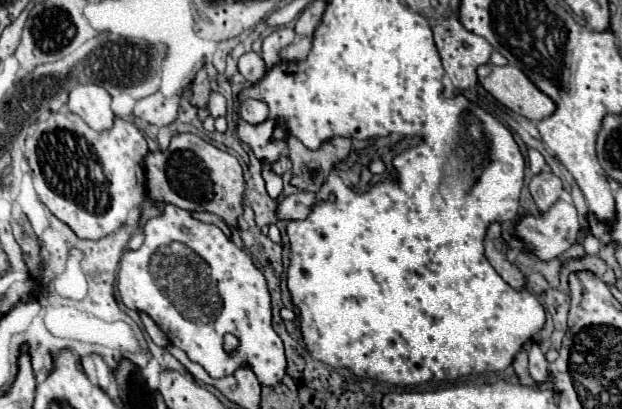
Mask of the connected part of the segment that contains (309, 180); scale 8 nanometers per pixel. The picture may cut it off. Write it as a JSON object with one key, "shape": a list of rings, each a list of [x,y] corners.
{"shape":[[[342,136],[324,142],[324,146],[320,146],[318,150],[308,150],[300,140],[288,138],[288,156],[294,164],[292,184],[302,190],[318,192],[334,164],[346,160],[350,150],[350,140]]]}

